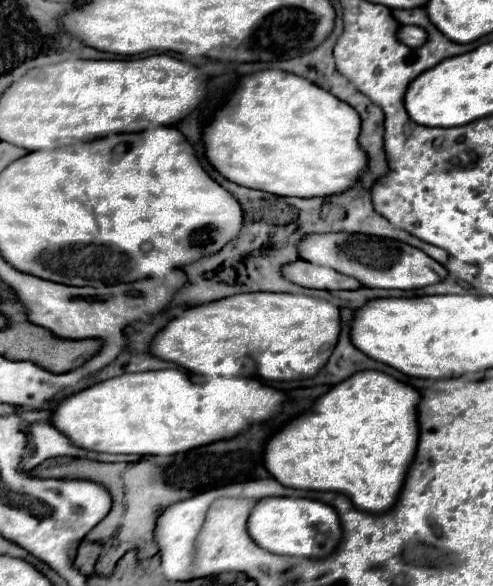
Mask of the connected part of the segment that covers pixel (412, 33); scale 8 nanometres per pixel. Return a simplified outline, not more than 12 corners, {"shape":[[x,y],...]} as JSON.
{"shape":[[400,26],[398,38],[410,48],[428,40],[420,26]]}

